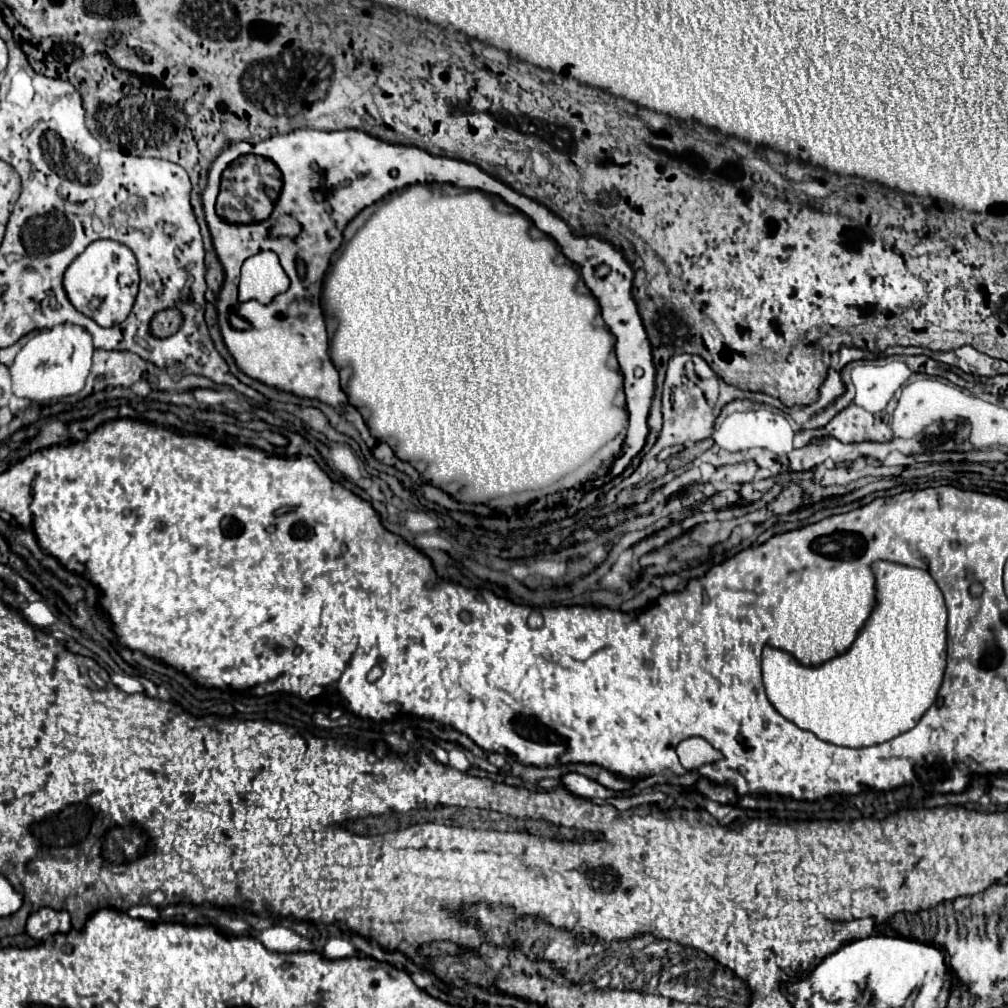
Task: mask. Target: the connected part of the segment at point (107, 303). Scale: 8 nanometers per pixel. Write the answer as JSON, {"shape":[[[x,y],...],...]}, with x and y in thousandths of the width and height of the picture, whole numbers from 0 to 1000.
{"shape":[[[109,237],[93,239],[77,253],[63,271],[63,287],[69,301],[85,314],[95,318],[99,324],[111,324],[121,320],[135,297],[137,291],[137,261],[133,251]]]}

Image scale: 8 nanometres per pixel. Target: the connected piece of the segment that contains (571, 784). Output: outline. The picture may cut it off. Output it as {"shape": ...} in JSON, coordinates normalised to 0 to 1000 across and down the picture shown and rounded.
{"shape":[[[562,767],[562,771],[558,771],[558,779],[567,787],[567,789],[573,789],[573,791],[579,791],[579,793],[587,793],[587,795],[599,795],[603,793],[601,789],[611,789],[609,785],[599,785],[599,781],[579,769],[573,769],[573,767]]]}

